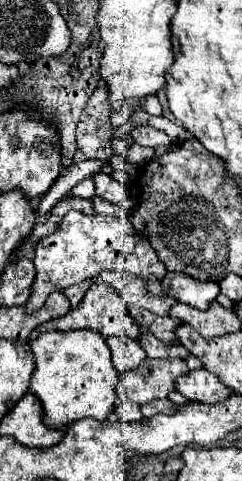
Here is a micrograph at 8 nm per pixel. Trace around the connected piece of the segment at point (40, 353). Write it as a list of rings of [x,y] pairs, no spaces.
[[[88,329],[50,331],[42,333],[36,341],[30,341],[30,347],[36,361],[30,391],[40,399],[44,407],[44,423],[48,427],[64,429],[84,417],[106,421],[118,401],[118,371],[112,365],[110,351],[102,335]]]

